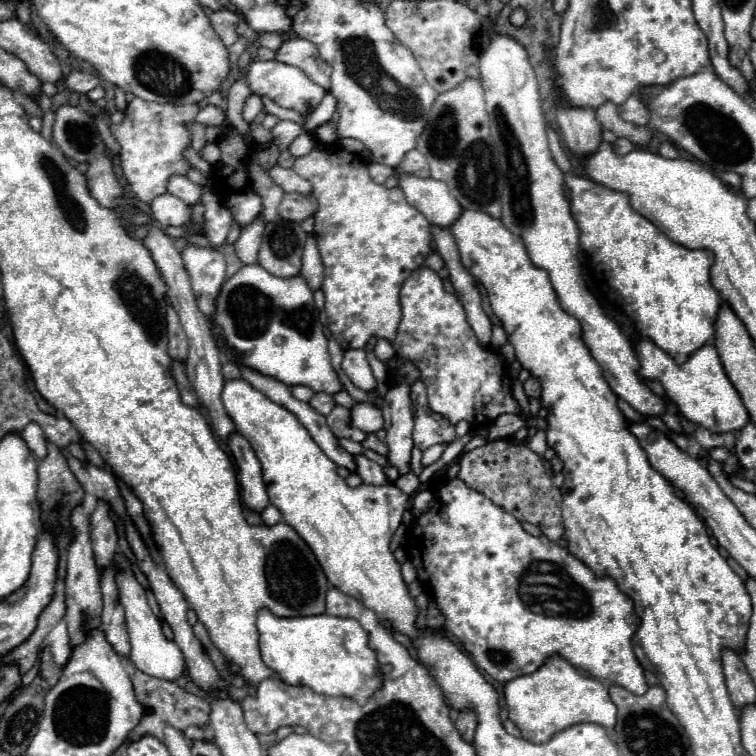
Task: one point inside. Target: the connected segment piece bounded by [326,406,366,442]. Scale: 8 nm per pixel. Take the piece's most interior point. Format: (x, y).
(338, 420)

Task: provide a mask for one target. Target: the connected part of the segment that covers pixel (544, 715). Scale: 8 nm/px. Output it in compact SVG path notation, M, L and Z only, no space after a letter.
M552 654L536 672L506 682L504 702L508 718L522 730L522 738L536 744L578 722L596 722L606 728L612 728L616 722L616 706L608 700L608 688L596 678L580 674L560 654Z

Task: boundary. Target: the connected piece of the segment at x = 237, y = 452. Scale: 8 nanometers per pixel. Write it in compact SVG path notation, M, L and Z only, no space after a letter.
M234 432L228 440L227 446L236 460L238 466L238 482L242 488L242 500L244 506L256 514L260 514L268 504L268 494L266 494L266 486L262 480L262 468L260 462L254 454L254 450L250 448L248 440L244 440L244 436L240 436L238 432Z

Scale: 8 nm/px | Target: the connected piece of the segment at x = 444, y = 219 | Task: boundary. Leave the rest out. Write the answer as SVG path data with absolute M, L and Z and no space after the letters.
M400 172L396 178L398 188L404 192L408 204L418 208L430 224L444 224L444 228L448 228L460 216L462 206L452 196L448 184L408 172Z

